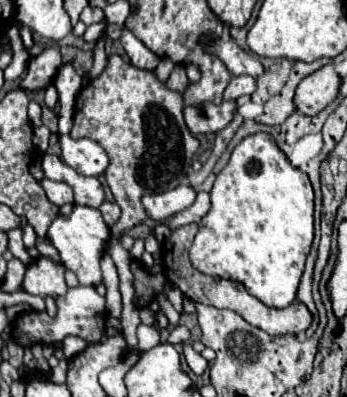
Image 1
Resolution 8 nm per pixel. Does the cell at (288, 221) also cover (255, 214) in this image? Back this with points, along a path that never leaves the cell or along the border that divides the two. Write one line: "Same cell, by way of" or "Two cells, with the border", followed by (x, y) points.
Same cell, by way of (272, 218)

